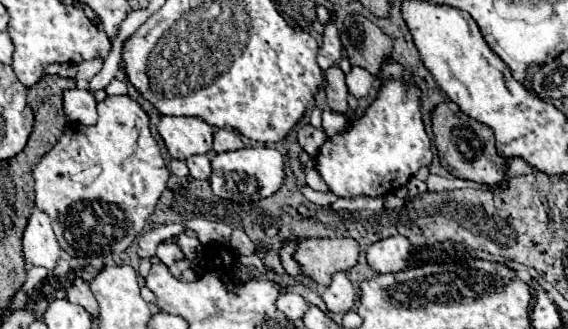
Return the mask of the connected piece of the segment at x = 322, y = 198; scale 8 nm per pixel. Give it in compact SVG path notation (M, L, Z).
M303 186L300 188L301 193L312 203L316 205L320 205L322 207L328 206L335 201L337 201L339 198L332 193L331 191L328 191L326 193L318 192L313 190L312 188L306 186Z

